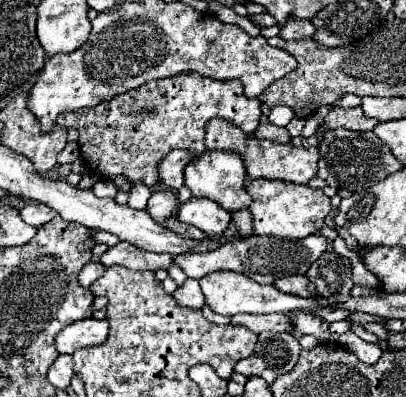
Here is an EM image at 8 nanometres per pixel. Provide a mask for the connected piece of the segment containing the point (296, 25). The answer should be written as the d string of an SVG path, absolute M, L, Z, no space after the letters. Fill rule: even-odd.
M291 20L281 28L279 34L283 40L301 40L301 38L313 38L315 36L315 26L307 20Z

